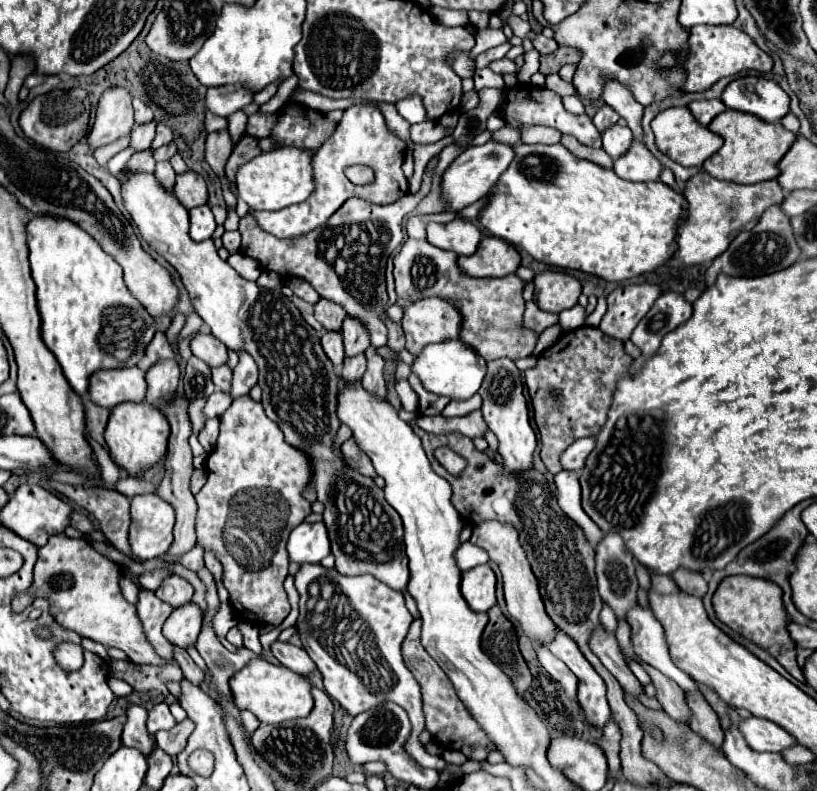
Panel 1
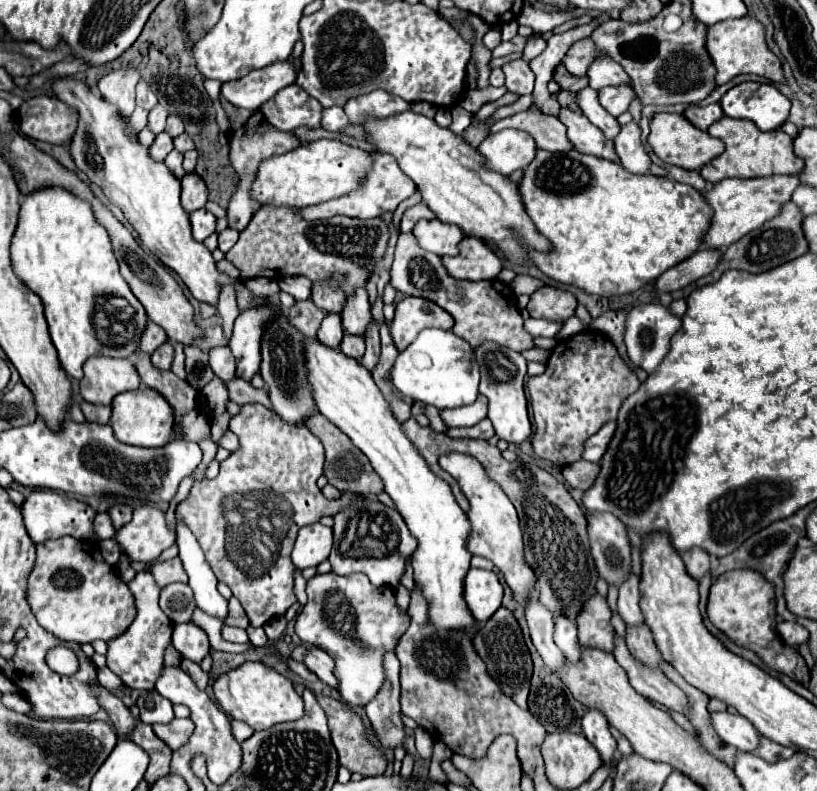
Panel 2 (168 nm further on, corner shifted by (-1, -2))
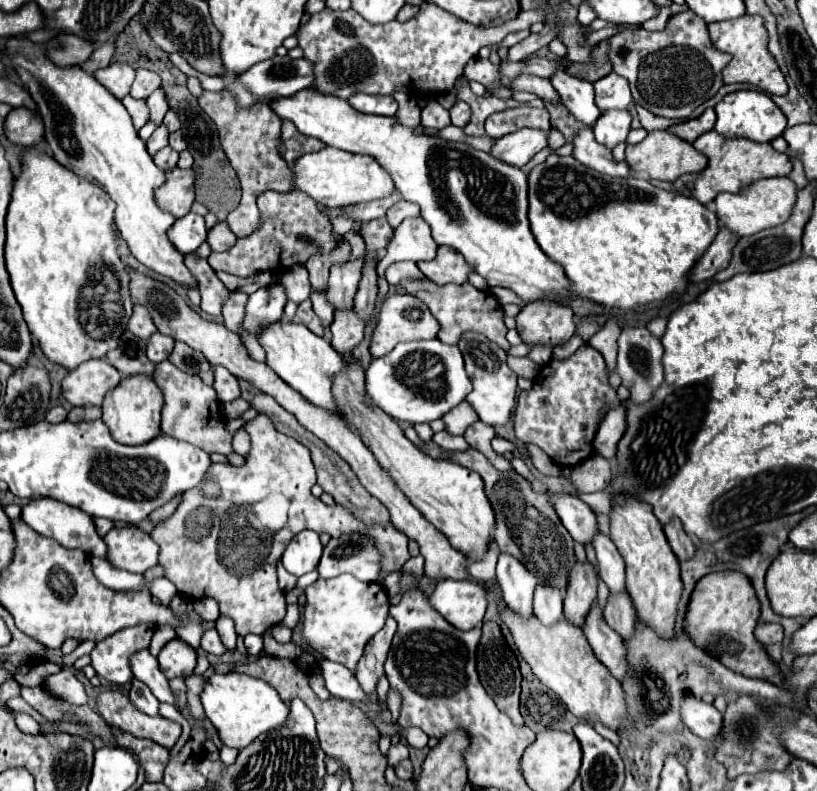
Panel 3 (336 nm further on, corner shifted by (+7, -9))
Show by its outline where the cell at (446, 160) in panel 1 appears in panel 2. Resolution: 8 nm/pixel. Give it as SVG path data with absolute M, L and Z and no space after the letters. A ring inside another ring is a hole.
M519 112L515 116L503 118L491 126L491 134L501 132L505 128L525 130L533 136L537 142L537 148L555 150L555 152L569 152L575 150L573 144L569 144L569 138L565 134L565 126L555 116L545 116L541 112Z

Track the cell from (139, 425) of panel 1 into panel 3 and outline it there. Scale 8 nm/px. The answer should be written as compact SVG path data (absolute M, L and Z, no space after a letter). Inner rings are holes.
M123 377L121 385L117 389L111 389L105 395L103 401L103 423L113 433L115 441L121 441L123 445L143 445L145 441L155 439L161 429L161 409L163 409L163 393L159 385L153 381L153 377Z

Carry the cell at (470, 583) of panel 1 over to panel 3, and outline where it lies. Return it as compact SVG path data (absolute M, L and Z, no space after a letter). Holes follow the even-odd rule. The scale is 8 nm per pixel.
M437 581L433 593L429 595L429 603L445 621L461 631L469 631L481 625L485 609L487 609L487 593L469 581Z

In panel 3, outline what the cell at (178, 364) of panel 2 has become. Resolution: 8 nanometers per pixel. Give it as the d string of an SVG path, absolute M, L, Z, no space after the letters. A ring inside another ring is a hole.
M163 361L157 365L153 373L157 385L165 393L165 407L161 415L161 431L187 441L195 447L201 447L207 453L221 453L221 455L231 455L233 453L233 435L225 429L225 419L221 413L221 401L217 401L215 389L209 385L203 385L199 375L183 373L169 361Z

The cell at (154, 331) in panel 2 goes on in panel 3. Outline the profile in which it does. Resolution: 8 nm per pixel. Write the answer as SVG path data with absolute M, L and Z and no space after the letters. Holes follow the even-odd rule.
M137 303L133 307L133 315L129 319L129 329L131 329L133 335L137 335L141 339L147 339L157 331L151 317L149 317L149 311L143 305L137 305Z

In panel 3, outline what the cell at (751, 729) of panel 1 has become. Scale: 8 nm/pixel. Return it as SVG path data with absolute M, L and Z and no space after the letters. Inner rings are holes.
M685 697L681 705L681 721L695 735L703 739L715 739L715 735L721 731L723 717L713 705L695 697Z

